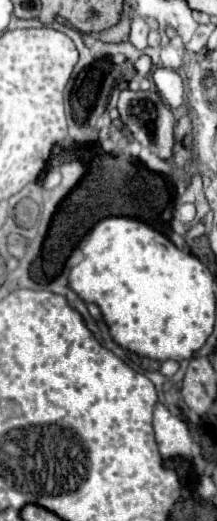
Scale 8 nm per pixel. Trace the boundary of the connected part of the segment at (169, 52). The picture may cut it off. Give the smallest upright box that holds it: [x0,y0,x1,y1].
[162,46,184,68]

